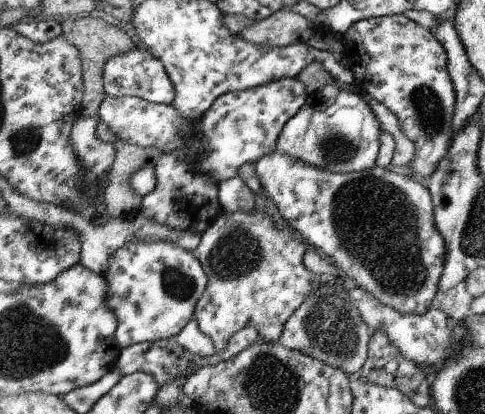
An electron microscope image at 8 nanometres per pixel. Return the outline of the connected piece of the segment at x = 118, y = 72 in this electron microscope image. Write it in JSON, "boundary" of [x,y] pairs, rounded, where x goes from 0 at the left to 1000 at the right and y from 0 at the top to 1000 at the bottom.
{"boundary":[[[287,121],[241,133],[227,143],[216,162],[214,191],[225,232],[287,232],[303,244],[359,254],[365,239],[365,210],[344,171],[340,152],[320,138],[311,121]]]}

